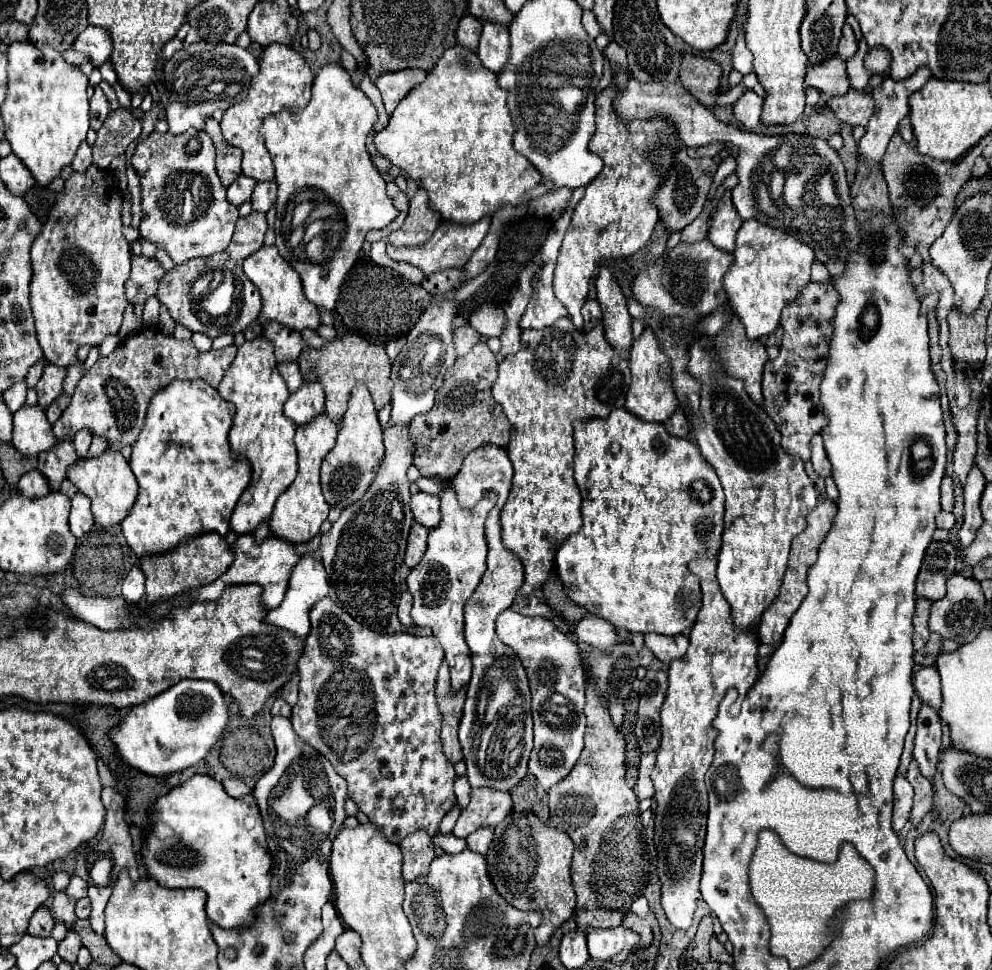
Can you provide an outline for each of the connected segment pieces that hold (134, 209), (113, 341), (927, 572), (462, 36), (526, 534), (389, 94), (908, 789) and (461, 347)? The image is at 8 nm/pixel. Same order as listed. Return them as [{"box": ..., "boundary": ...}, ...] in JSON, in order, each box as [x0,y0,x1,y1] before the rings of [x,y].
[{"box":[126,168,143,228],"boundary":[[[126,168],[126,175],[128,179],[128,191],[131,196],[131,226],[139,228],[141,219],[143,218],[141,211],[141,188],[139,177],[134,168]]]},{"box":[99,335,121,357],"boundary":[[[109,335],[109,337],[99,345],[99,357],[107,357],[119,343],[121,343],[119,335]]]},{"box":[917,541,957,601],"boundary":[[[931,541],[917,577],[917,595],[929,601],[945,597],[945,583],[953,575],[957,549],[949,541]]]},{"box":[457,15,483,51],"boundary":[[[473,15],[463,17],[459,27],[457,27],[457,43],[467,47],[469,51],[477,51],[481,29],[483,29],[483,23],[477,21]]]},{"box":[495,317,631,595],"boundary":[[[565,317],[553,327],[541,331],[529,329],[521,333],[521,349],[513,357],[507,357],[499,365],[499,377],[495,381],[495,401],[501,403],[509,423],[511,423],[511,441],[507,445],[509,459],[513,463],[515,475],[509,499],[501,511],[503,541],[523,563],[525,581],[519,589],[523,595],[531,595],[535,587],[541,587],[553,569],[555,553],[559,545],[581,529],[581,495],[573,479],[573,421],[575,419],[593,419],[607,417],[613,409],[623,407],[625,395],[631,383],[629,365],[625,371],[623,359],[613,351],[605,339],[603,325],[597,323],[589,333],[577,333],[573,323]]]},{"box":[377,69,427,115],"boundary":[[[403,69],[403,71],[387,73],[385,77],[381,77],[381,81],[377,81],[377,89],[383,95],[387,113],[391,115],[395,107],[401,103],[401,97],[405,97],[405,93],[409,93],[415,85],[423,83],[425,77],[427,73],[421,69]]]},{"box":[893,777,913,831],"boundary":[[[895,777],[895,807],[893,807],[893,829],[901,831],[909,819],[913,805],[913,787],[911,783],[903,777]]]},{"box":[455,325,481,353],"boundary":[[[465,325],[465,327],[455,329],[455,345],[457,345],[457,351],[459,353],[471,351],[473,345],[477,345],[479,341],[481,341],[481,335],[471,325]]]}]

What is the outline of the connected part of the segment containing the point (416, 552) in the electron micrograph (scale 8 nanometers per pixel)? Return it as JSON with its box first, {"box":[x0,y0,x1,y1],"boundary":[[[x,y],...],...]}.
{"box":[405,523,429,569],"boundary":[[[413,523],[413,529],[409,533],[409,541],[407,541],[407,553],[405,553],[405,563],[409,569],[413,569],[417,565],[417,561],[421,561],[421,557],[427,551],[427,535],[429,531],[417,523]]]}

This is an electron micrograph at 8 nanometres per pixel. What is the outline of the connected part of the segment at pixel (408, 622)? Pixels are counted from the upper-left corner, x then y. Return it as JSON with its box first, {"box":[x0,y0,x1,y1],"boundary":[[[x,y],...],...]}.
{"box":[397,591,413,627],"boundary":[[[405,591],[405,593],[401,595],[401,603],[399,603],[399,609],[397,609],[399,621],[401,621],[405,627],[411,627],[411,625],[413,625],[413,619],[411,619],[411,605],[413,605],[411,593]]]}

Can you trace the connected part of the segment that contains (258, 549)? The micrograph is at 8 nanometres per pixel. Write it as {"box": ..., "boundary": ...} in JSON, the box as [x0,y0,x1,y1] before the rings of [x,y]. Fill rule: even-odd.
{"box":[189,535,301,609],"boundary":[[[241,535],[237,539],[237,543],[233,545],[233,551],[235,551],[233,565],[217,581],[213,581],[211,585],[201,587],[201,589],[191,589],[189,595],[193,599],[201,597],[201,599],[207,599],[207,601],[215,601],[223,593],[223,589],[227,589],[229,585],[255,583],[255,585],[263,587],[261,597],[263,597],[263,603],[267,605],[267,609],[275,609],[277,605],[281,605],[281,601],[285,597],[285,591],[287,591],[291,571],[297,565],[297,561],[301,559],[301,555],[295,551],[293,543],[289,543],[285,539],[277,539],[277,537],[267,537],[263,543],[255,543],[253,535]]]}

